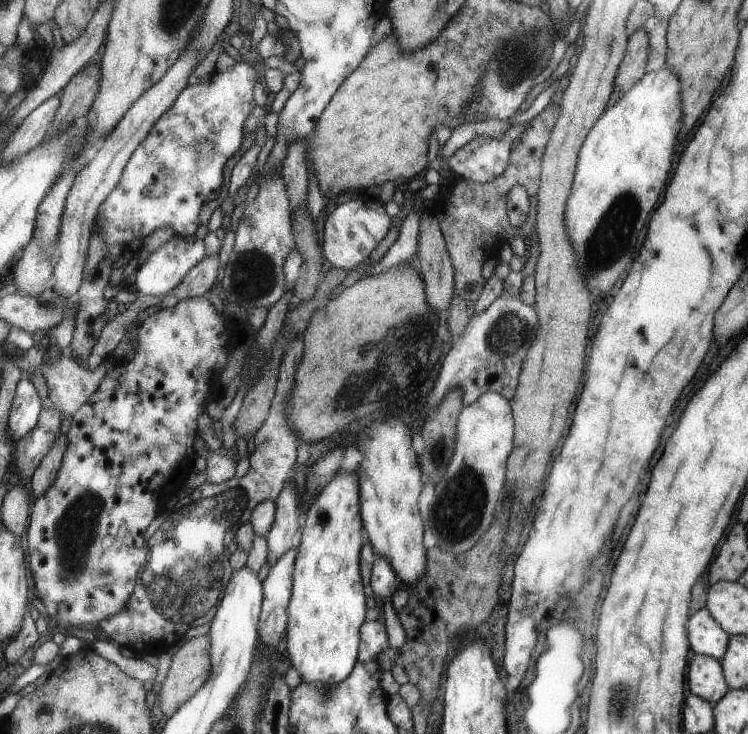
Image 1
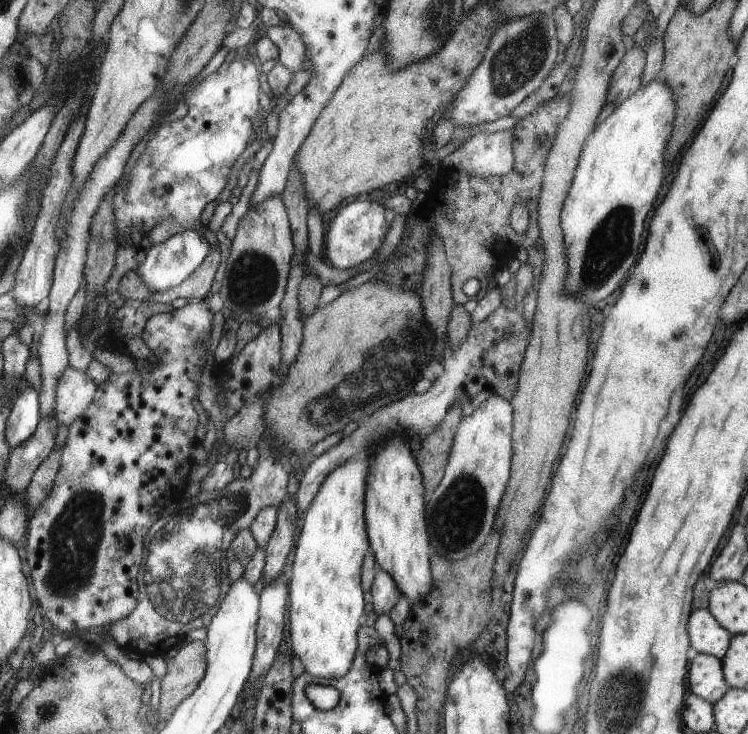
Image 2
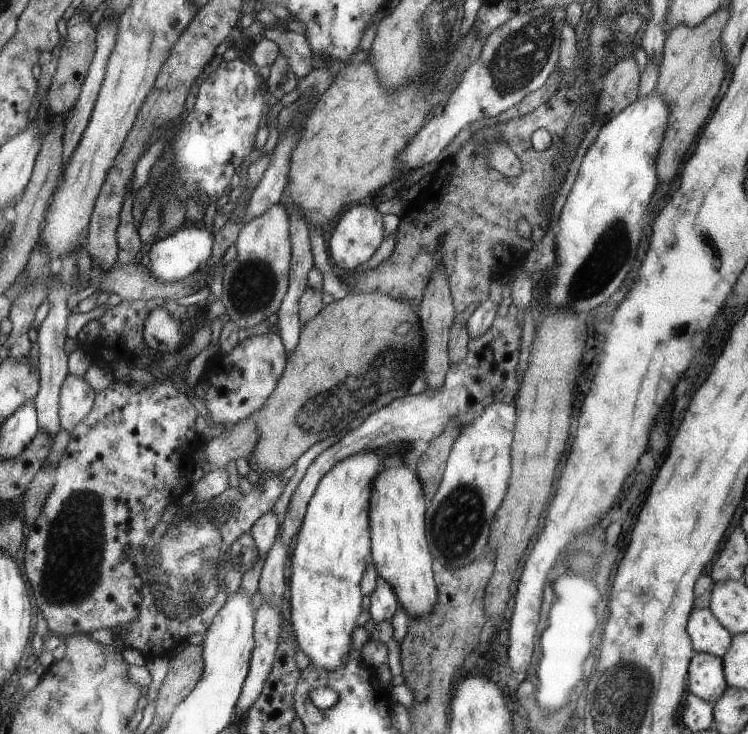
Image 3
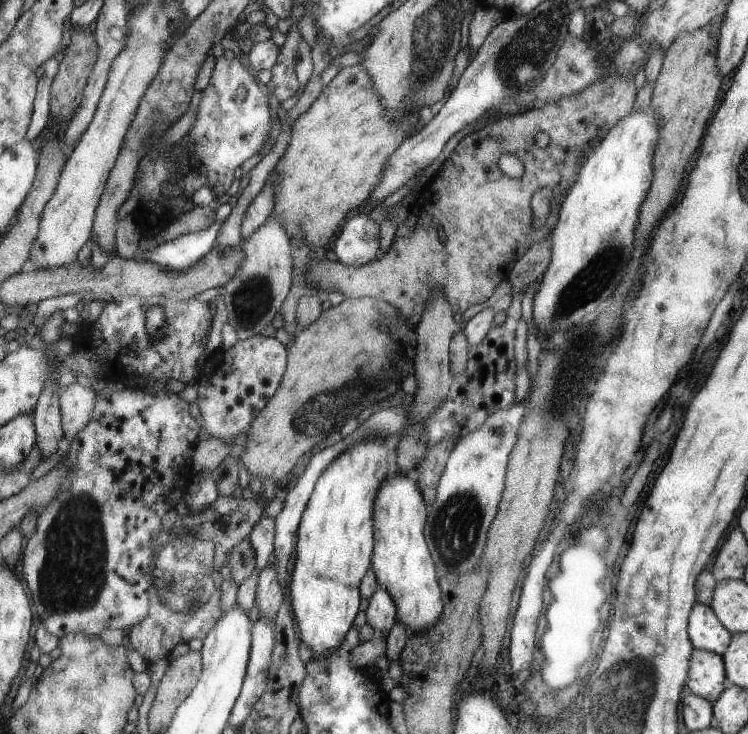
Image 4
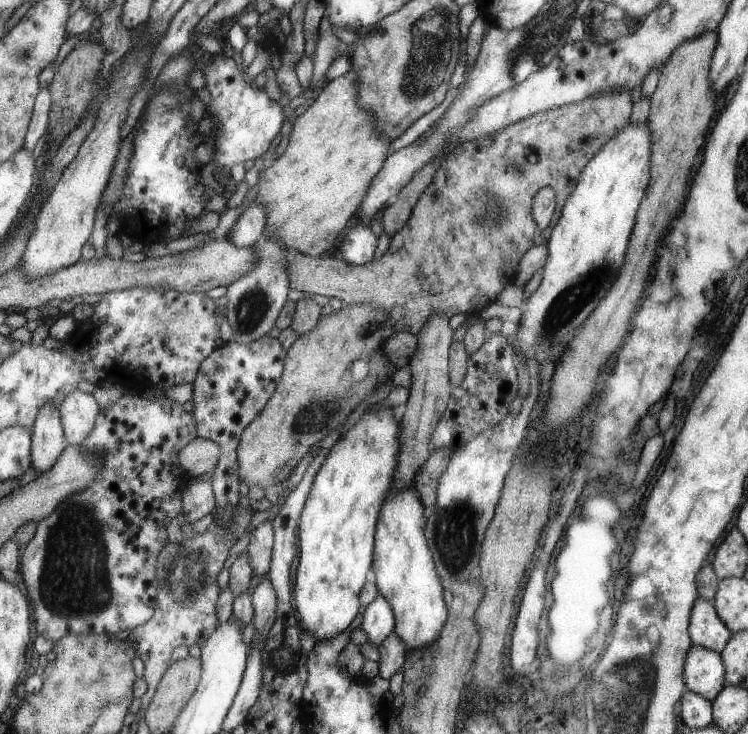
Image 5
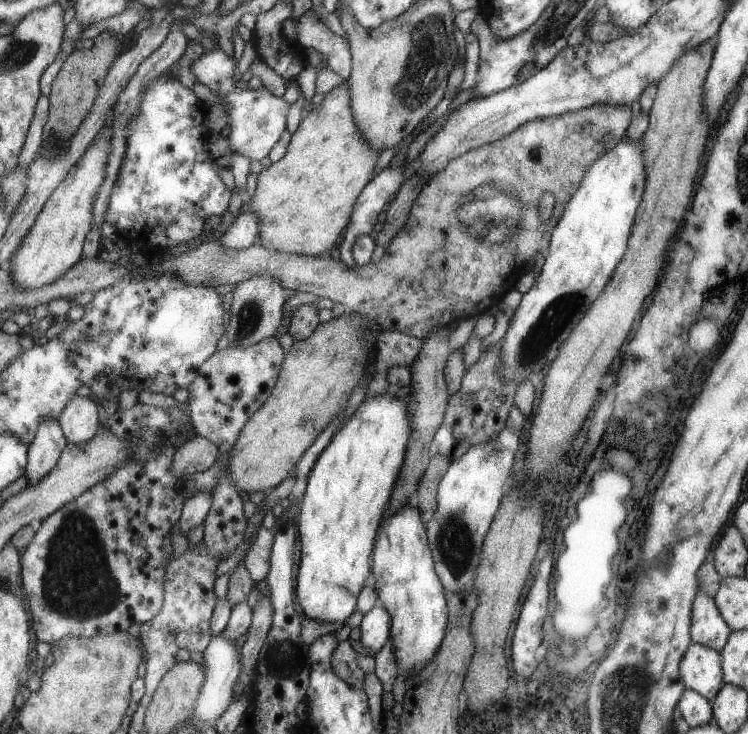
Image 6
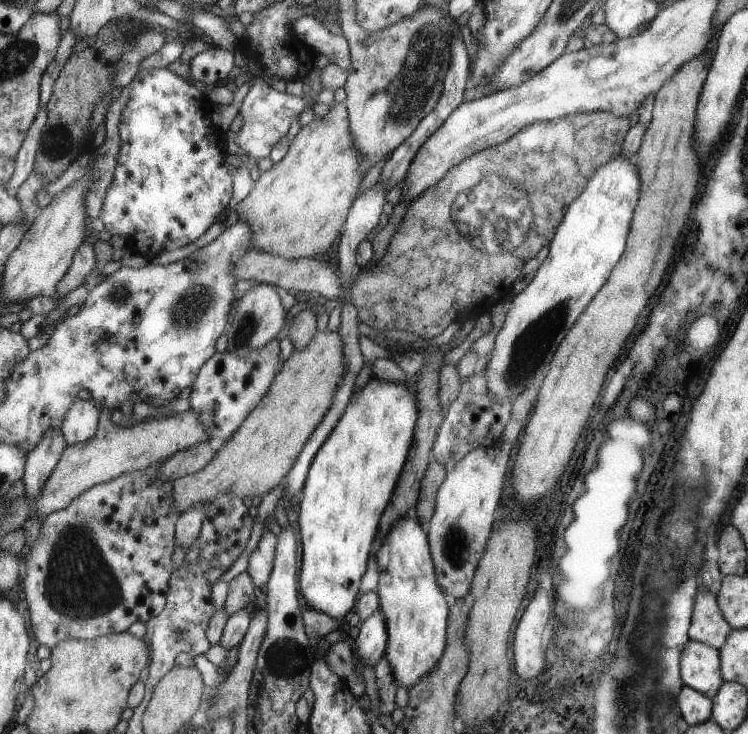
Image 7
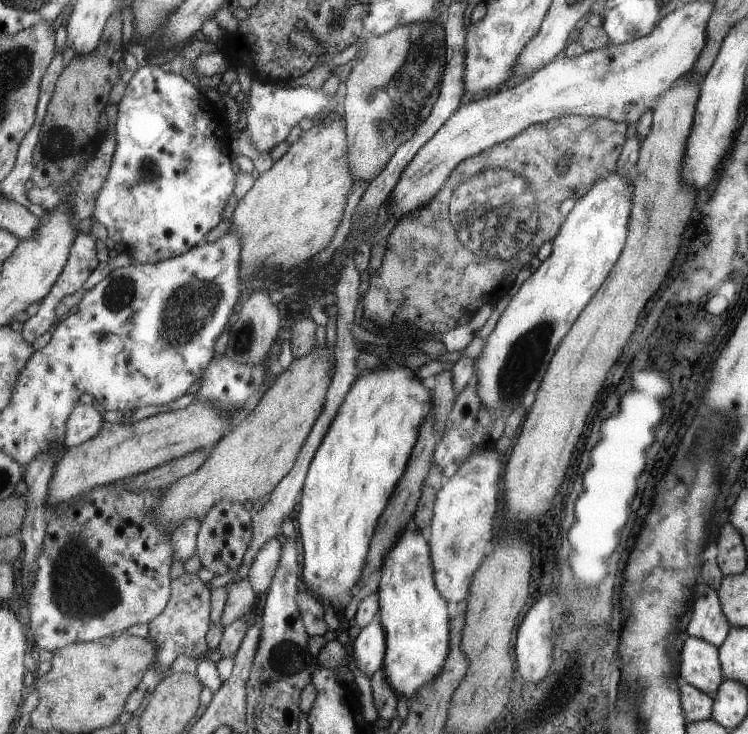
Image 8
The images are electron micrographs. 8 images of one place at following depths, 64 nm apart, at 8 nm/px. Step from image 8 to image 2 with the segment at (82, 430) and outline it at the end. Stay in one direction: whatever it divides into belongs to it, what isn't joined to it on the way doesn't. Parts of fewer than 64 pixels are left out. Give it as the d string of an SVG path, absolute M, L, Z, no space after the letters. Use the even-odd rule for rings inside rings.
M67 365L55 382L55 412L58 424L71 426L83 414L83 410L91 404L96 389L85 371L78 371Z

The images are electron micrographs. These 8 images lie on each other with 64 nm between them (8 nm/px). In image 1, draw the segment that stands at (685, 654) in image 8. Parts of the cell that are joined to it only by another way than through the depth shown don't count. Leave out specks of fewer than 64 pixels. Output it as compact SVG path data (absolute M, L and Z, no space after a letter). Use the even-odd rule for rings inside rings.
M694 653L687 668L689 694L717 703L729 690L722 664L713 656Z

